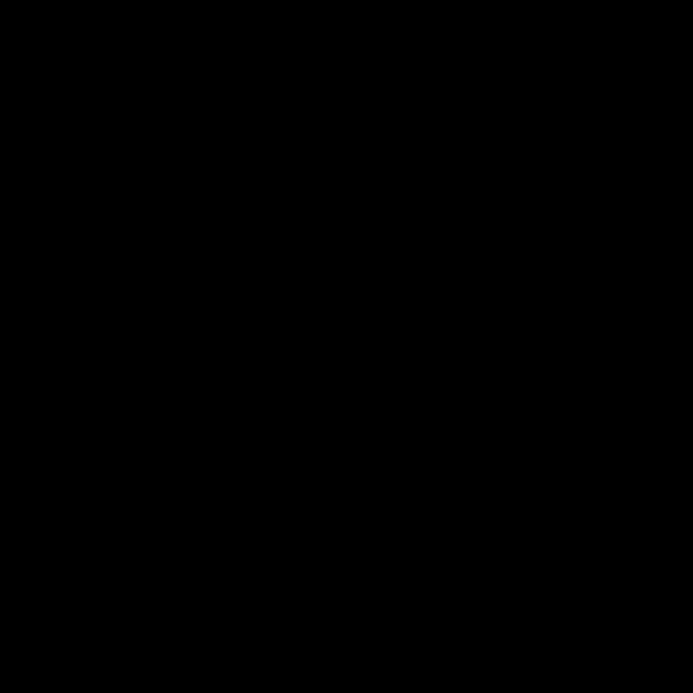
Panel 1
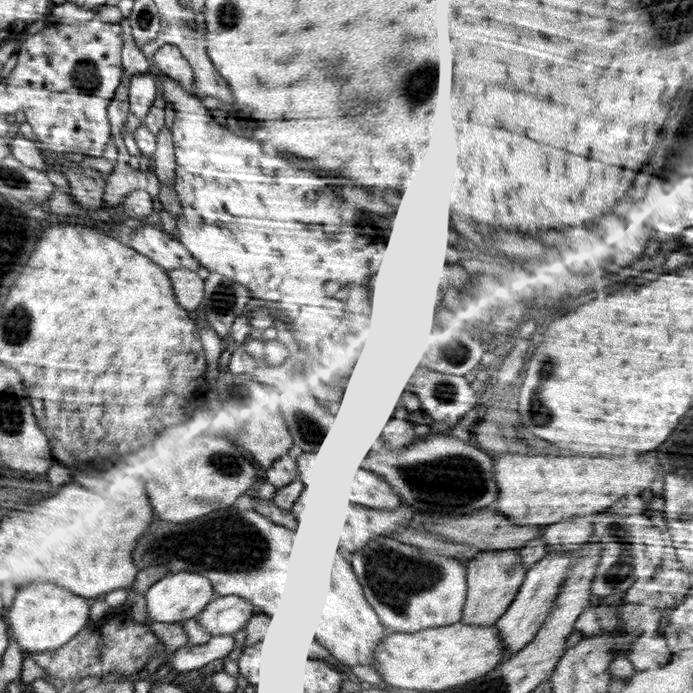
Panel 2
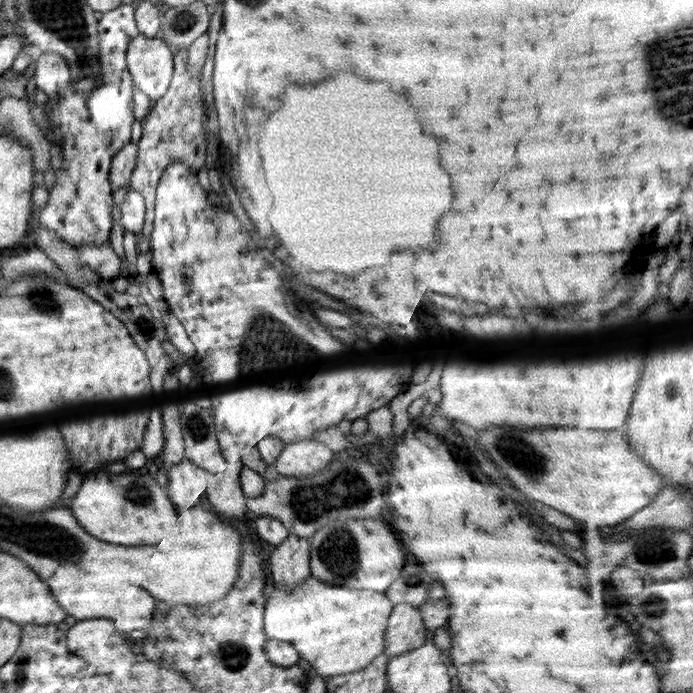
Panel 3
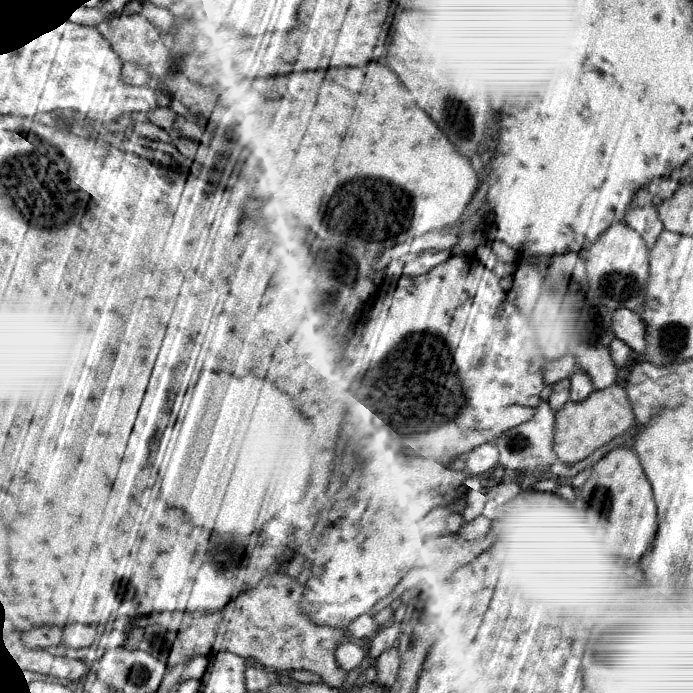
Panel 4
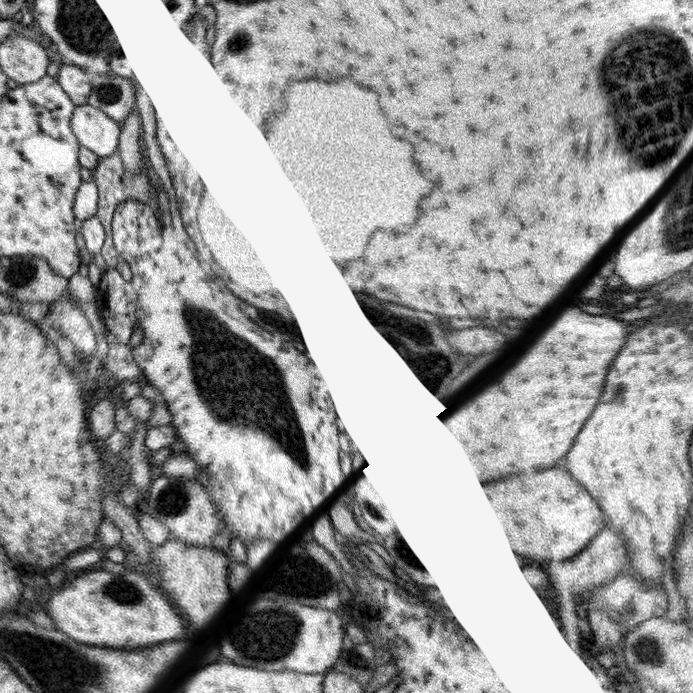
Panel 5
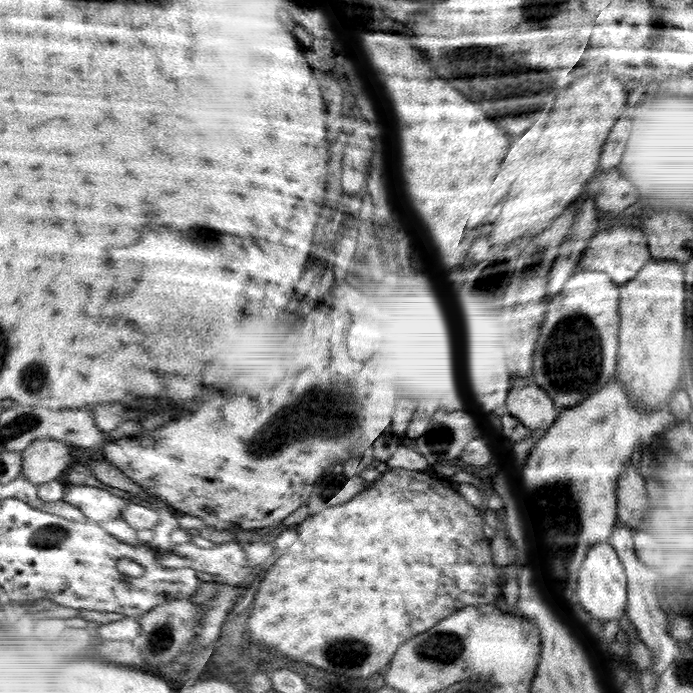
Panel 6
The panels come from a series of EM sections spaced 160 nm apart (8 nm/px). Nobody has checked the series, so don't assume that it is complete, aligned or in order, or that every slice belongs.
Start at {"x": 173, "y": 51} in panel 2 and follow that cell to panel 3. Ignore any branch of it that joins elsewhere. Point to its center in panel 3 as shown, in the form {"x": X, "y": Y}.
{"x": 152, "y": 66}

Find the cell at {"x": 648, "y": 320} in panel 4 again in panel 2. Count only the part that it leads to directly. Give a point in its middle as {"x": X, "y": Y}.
{"x": 448, "y": 658}

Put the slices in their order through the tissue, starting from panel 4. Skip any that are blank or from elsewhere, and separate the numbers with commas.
4, 3, 5, 6, 2

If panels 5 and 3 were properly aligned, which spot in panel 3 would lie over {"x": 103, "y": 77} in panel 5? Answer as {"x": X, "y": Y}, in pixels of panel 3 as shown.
{"x": 175, "y": 10}

